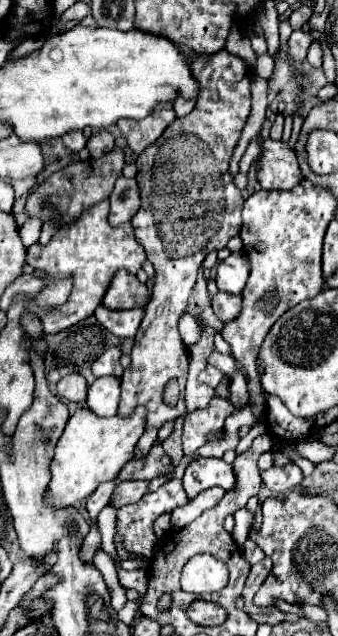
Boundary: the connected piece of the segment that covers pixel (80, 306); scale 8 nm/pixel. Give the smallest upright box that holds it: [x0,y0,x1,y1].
[27,200,145,334]

